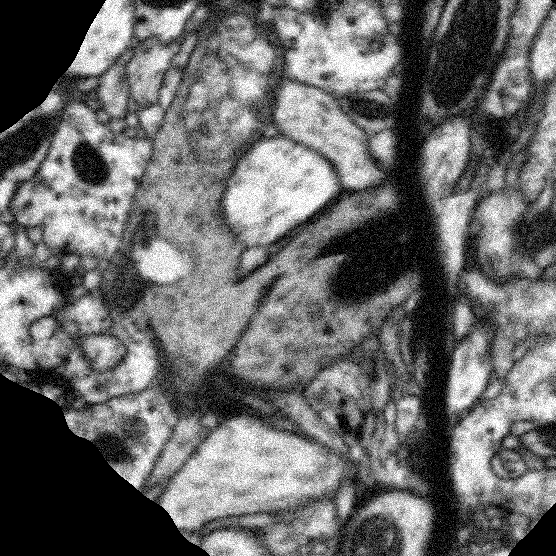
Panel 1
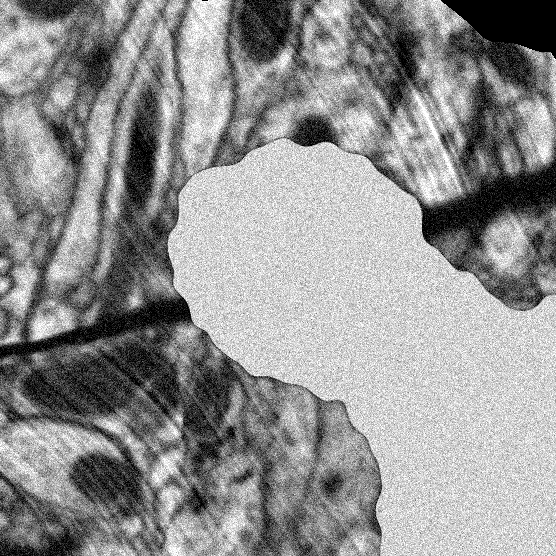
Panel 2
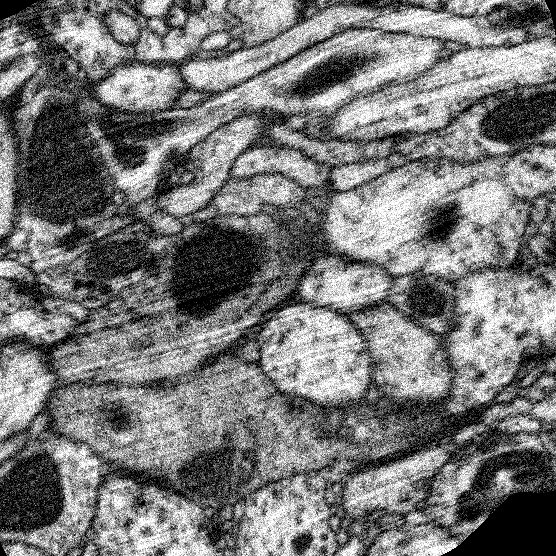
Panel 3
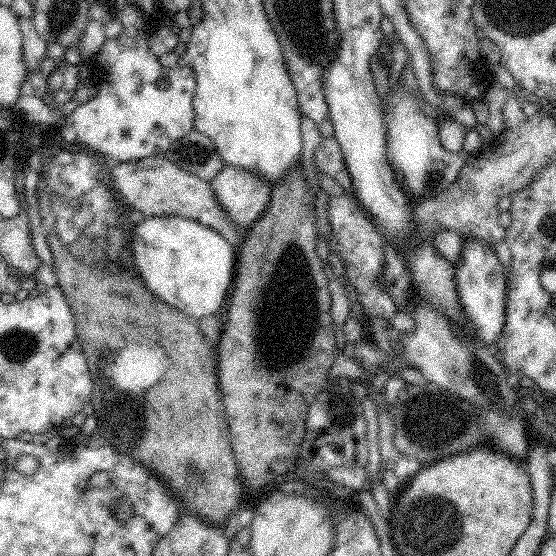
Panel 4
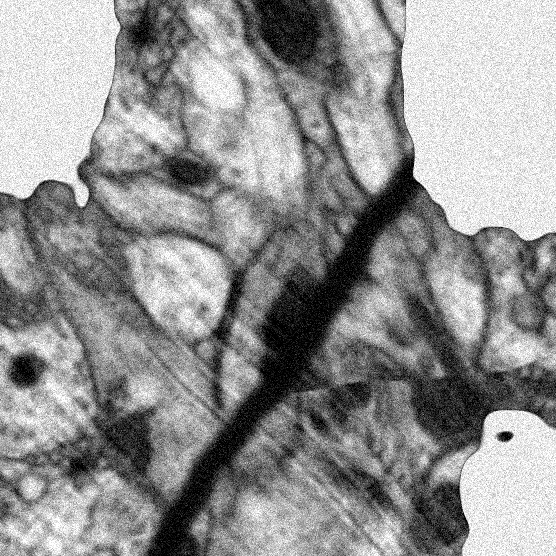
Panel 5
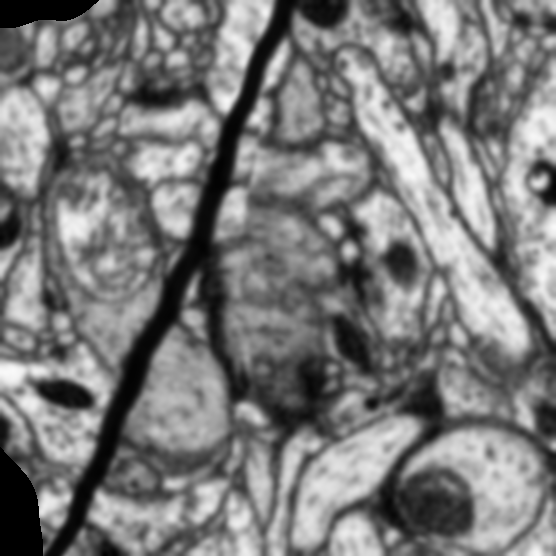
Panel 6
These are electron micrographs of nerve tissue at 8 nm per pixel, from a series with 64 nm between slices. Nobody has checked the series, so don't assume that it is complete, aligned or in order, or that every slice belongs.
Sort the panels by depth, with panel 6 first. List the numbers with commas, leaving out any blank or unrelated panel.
6, 1, 4, 5, 3, 2

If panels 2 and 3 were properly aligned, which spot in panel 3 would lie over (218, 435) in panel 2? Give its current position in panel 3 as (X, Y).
(96, 280)

